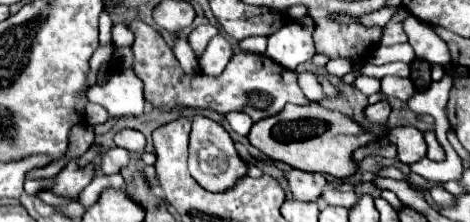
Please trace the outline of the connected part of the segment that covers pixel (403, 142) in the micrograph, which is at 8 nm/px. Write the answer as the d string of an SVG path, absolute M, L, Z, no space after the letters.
M401 126L401 128L391 128L389 130L391 142L397 146L397 158L405 164L417 162L425 156L427 144L425 138L421 142L421 132L411 126Z

